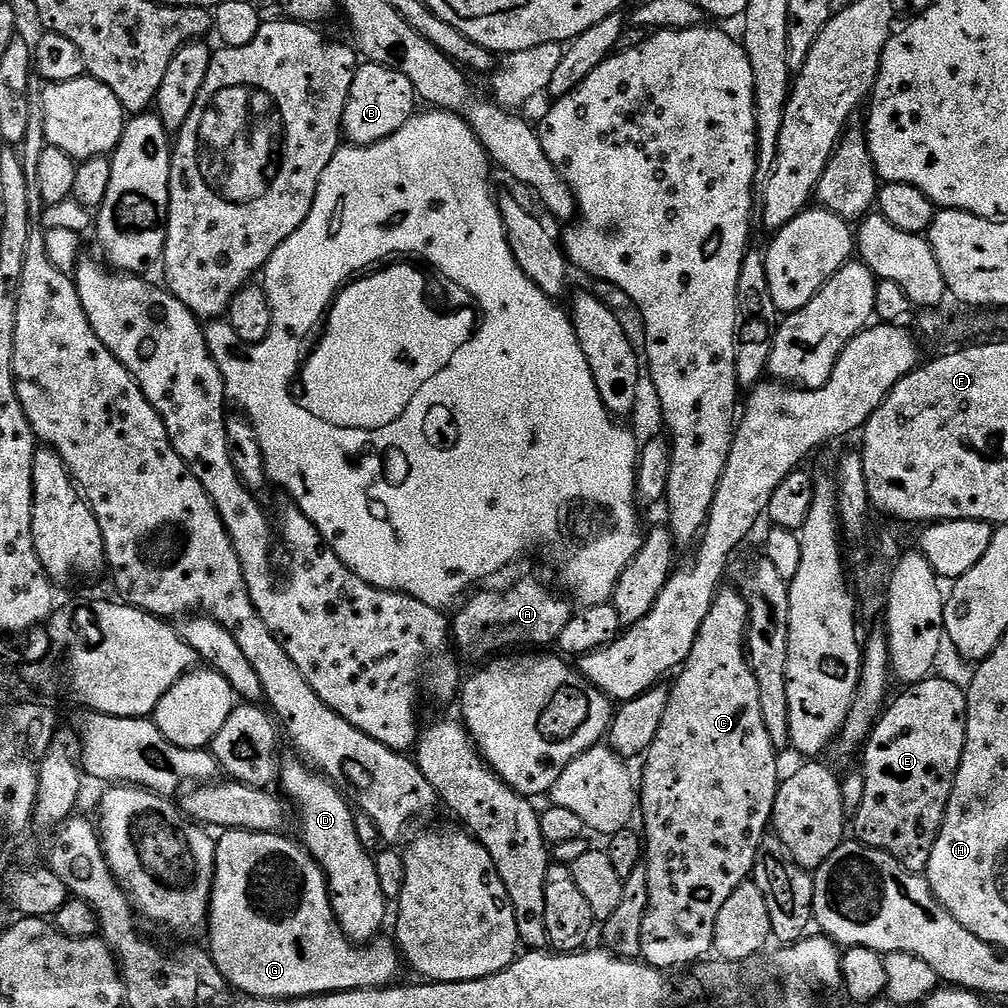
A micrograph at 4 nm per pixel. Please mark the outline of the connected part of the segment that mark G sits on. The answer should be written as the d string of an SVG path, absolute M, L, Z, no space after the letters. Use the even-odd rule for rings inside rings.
M228 830L223 833L224 837L219 837L216 840L216 873L214 874L214 882L212 883L212 901L208 907L208 918L206 921L206 933L208 932L208 940L212 945L210 945L210 951L212 954L212 961L218 966L218 970L224 976L225 981L229 985L232 984L234 987L240 991L248 998L255 998L257 1000L298 1000L302 996L326 996L329 992L353 992L359 988L387 988L389 986L395 985L397 983L396 975L399 974L400 968L402 969L402 957L398 951L397 945L393 943L391 939L384 940L385 938L377 938L367 946L361 946L359 944L352 943L351 940L346 938L346 934L338 926L336 921L336 915L332 909L332 900L328 897L328 879L324 876L324 871L320 869L320 864L313 858L313 856L308 852L307 848L301 846L295 839L287 840L284 834L277 834L275 832L245 832L243 830Z

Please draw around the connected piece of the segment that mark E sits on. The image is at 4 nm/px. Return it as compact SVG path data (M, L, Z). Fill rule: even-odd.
M933 674L928 679L909 684L896 701L881 711L872 725L868 739L863 745L865 778L862 804L851 821L850 828L856 831L855 839L868 848L877 848L890 854L907 872L923 873L930 862L930 850L940 833L944 815L954 790L954 778L962 762L962 750L966 742L966 718L968 698L963 687L952 680Z

